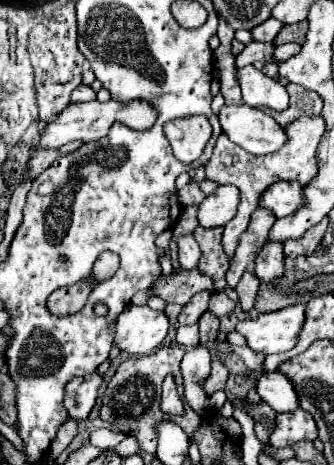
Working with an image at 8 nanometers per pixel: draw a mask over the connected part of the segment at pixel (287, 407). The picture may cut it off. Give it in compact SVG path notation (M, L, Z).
M262 373L256 377L254 387L262 401L266 401L276 413L290 413L298 409L298 397L288 381L288 377L282 377L282 373Z

